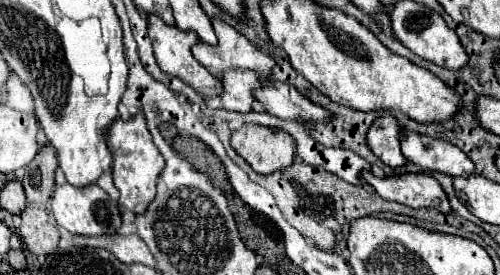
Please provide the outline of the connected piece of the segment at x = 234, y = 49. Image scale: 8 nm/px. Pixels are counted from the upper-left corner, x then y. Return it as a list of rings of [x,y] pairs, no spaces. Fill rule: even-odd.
[[[219,16],[211,18],[211,22],[213,22],[219,44],[211,46],[211,44],[203,44],[203,40],[199,40],[193,46],[193,56],[213,76],[221,76],[221,72],[227,70],[229,66],[251,68],[261,78],[271,76],[271,68],[275,66],[275,60],[269,54],[263,54],[251,40],[247,40],[233,26],[225,24]]]

